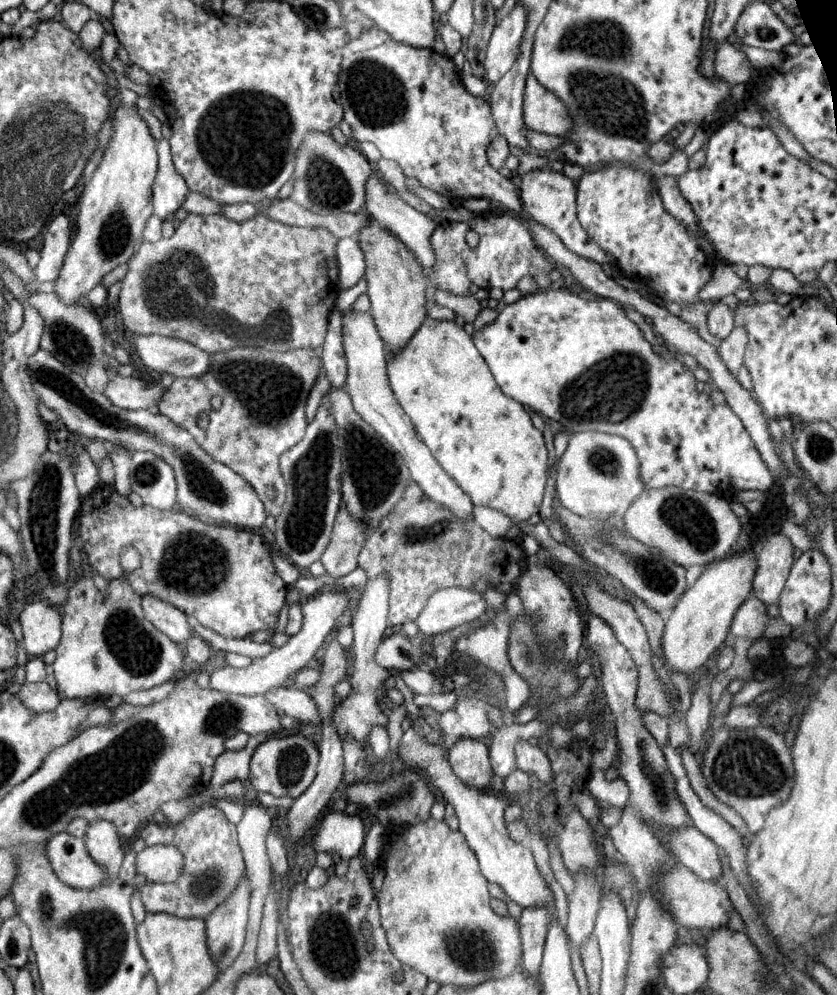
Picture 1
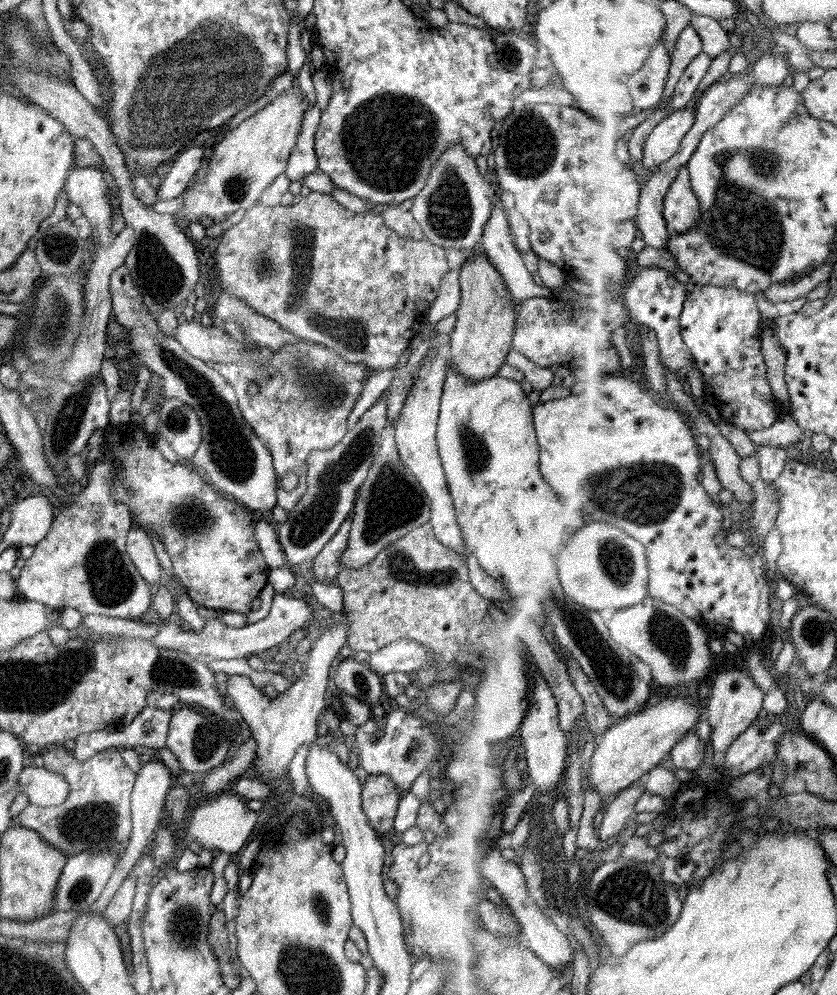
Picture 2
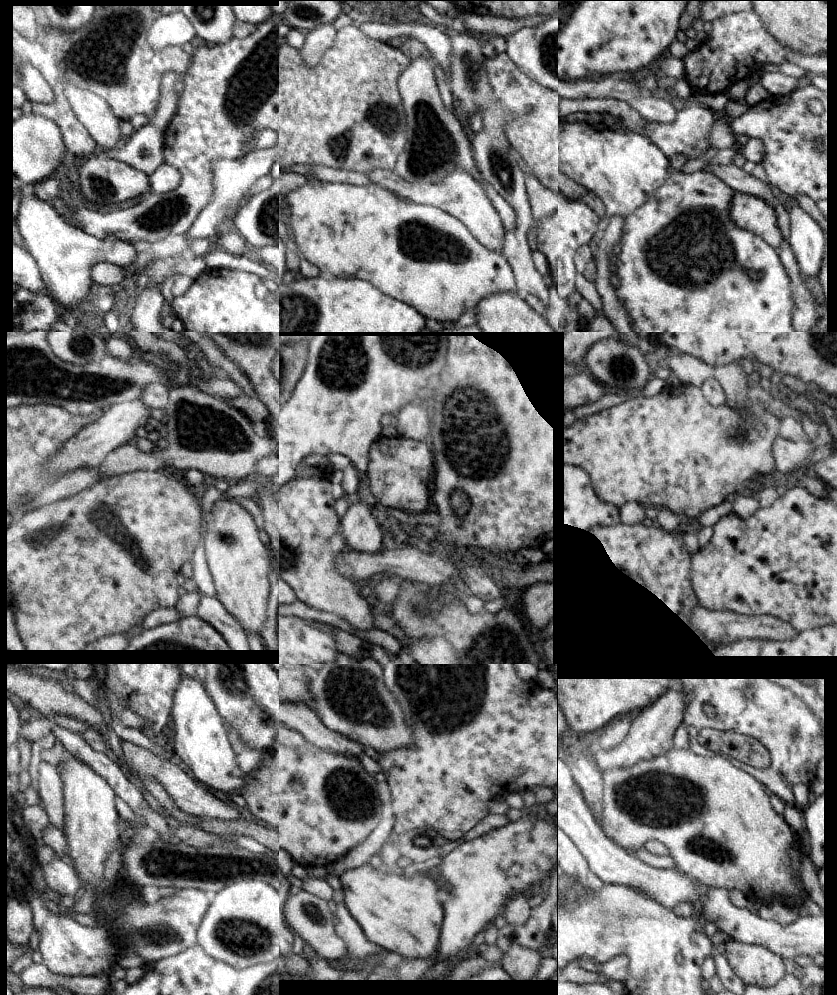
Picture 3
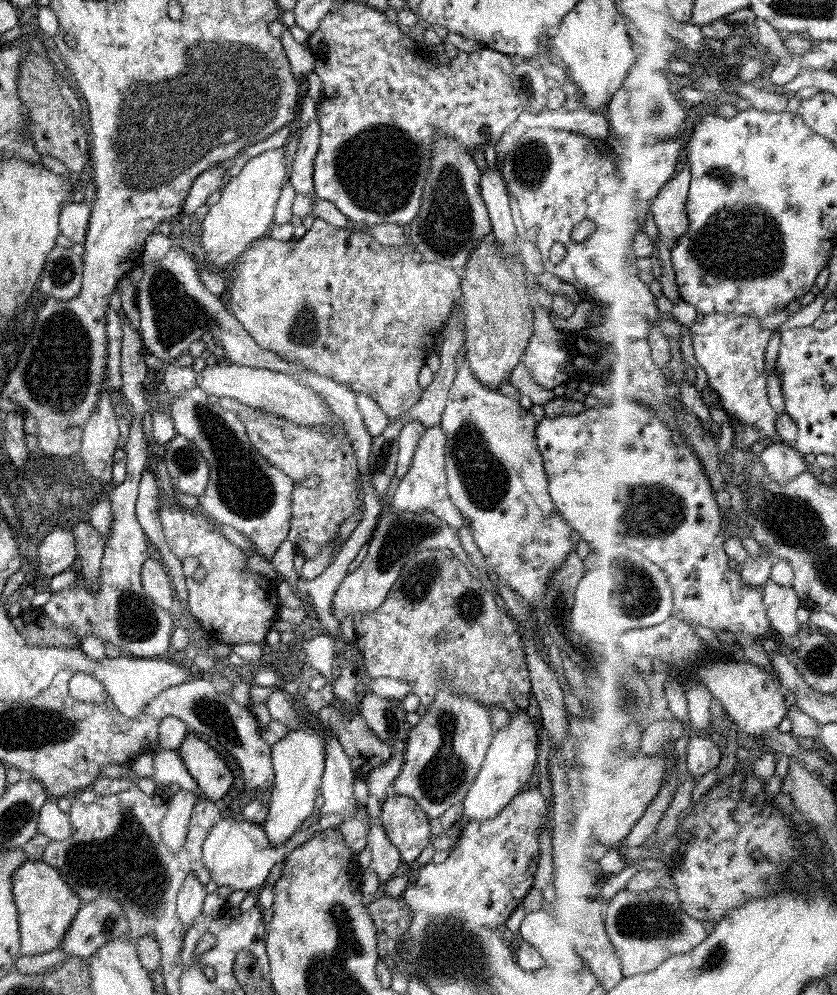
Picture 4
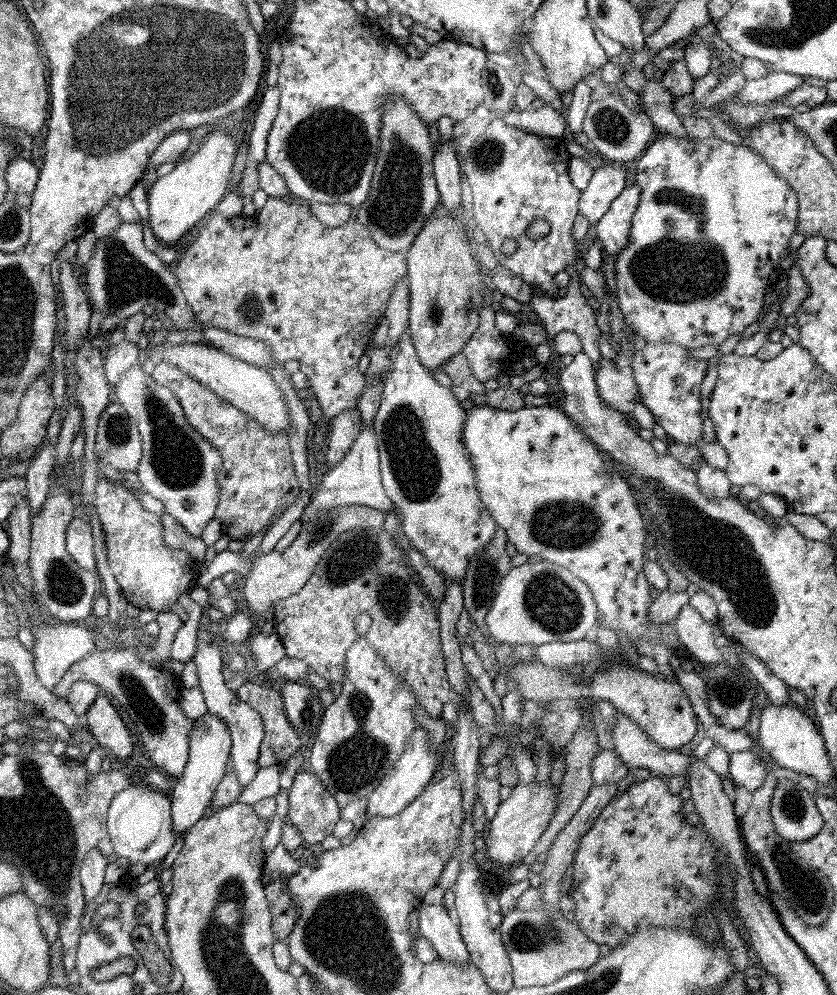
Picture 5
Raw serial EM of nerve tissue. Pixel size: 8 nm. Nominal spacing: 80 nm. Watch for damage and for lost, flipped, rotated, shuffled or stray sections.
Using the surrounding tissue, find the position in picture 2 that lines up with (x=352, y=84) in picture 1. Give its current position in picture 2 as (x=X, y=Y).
(x=512, y=130)

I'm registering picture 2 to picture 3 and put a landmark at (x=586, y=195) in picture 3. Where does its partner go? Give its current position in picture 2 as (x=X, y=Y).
(x=764, y=342)

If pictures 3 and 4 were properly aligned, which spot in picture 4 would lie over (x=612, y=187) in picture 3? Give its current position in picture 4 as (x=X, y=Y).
(x=748, y=343)

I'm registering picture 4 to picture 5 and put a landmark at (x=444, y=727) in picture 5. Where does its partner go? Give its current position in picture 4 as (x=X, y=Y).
(x=532, y=735)

